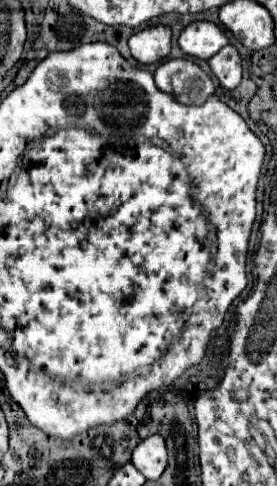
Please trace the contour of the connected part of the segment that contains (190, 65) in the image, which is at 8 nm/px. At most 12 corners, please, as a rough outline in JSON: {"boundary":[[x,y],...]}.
{"boundary":[[166,59],[154,73],[158,89],[184,105],[214,93],[192,59]]}

